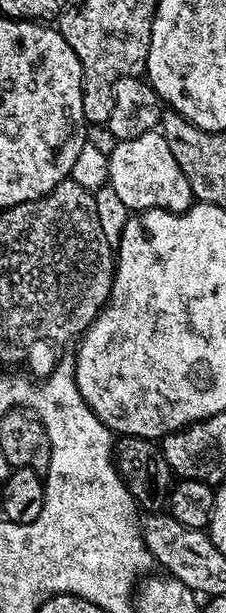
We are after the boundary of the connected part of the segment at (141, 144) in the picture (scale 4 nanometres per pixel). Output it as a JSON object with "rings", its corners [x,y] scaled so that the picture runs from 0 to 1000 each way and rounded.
{"rings":[[[681,212],[650,219],[615,219],[615,225],[513,230],[504,243],[478,253],[482,292],[478,305],[500,305],[518,326],[553,339],[588,339],[593,347],[646,346],[699,339],[726,346],[823,346],[863,331],[845,303],[827,297],[827,284],[792,277],[792,264],[774,264],[774,251],[757,251],[757,238],[739,238],[739,225],[712,222],[708,214]]]}

